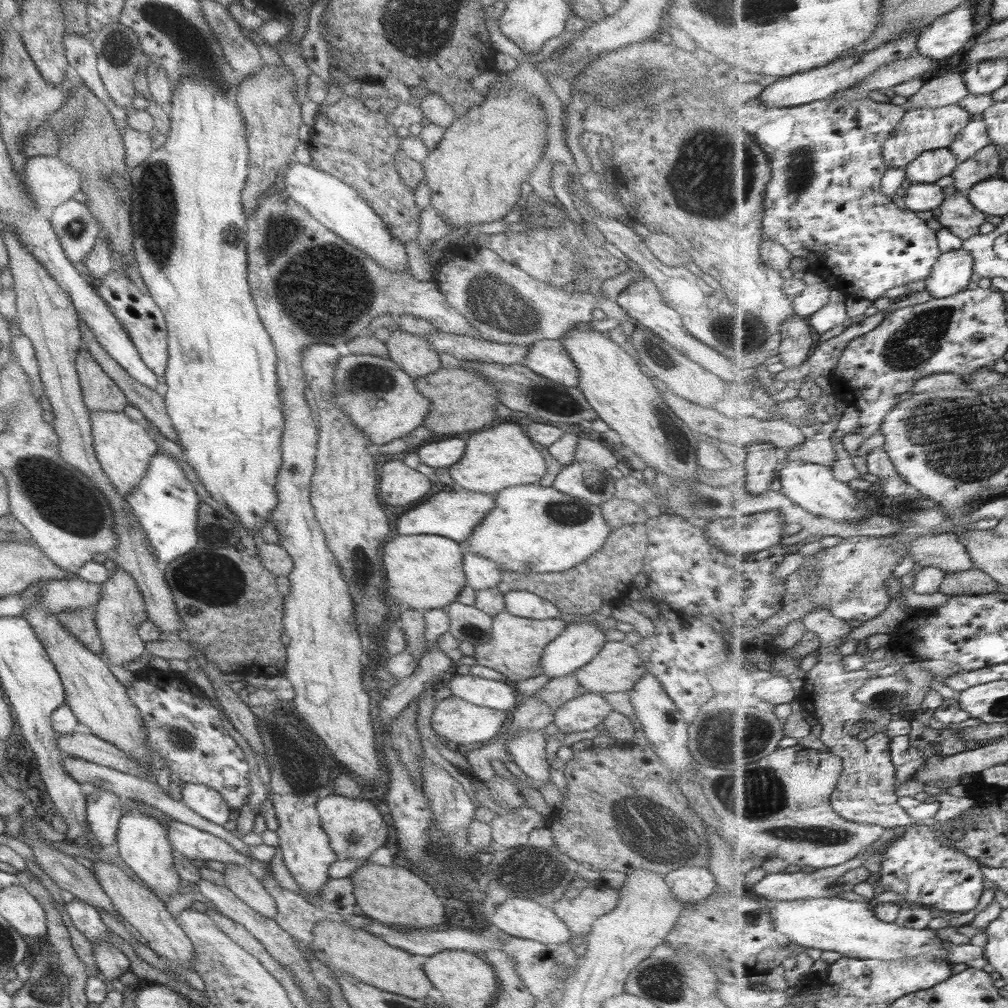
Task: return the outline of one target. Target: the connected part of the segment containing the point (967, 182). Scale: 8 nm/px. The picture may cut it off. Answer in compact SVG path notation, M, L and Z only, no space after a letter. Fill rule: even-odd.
M991 143L989 146L983 147L983 150L977 152L973 158L959 163L952 172L954 187L966 193L983 180L1001 176L1005 150L1005 148Z

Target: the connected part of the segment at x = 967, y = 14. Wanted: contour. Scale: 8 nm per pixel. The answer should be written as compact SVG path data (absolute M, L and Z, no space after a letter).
M963 3L959 9L939 17L925 27L918 38L918 52L939 62L951 58L968 46L975 32L975 4Z

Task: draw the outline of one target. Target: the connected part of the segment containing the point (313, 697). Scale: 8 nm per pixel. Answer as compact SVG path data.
M275 193L268 196L263 196L258 200L258 205L255 210L251 213L245 213L245 232L244 239L246 244L246 277L250 295L256 308L257 316L259 317L262 327L265 332L269 335L271 344L274 348L276 356L276 381L278 386L278 397L280 398L283 414L285 418L285 426L283 426L283 434L281 434L281 465L279 465L279 471L275 477L275 496L277 496L277 505L271 511L269 522L273 523L273 528L279 533L280 547L287 552L287 556L291 562L291 572L287 575L289 580L289 594L283 596L283 614L282 614L282 625L285 636L289 638L289 643L286 647L286 661L284 664L283 676L289 680L293 688L293 708L299 715L299 718L309 726L309 730L323 742L323 746L329 750L329 754L333 754L333 758L337 762L343 764L343 770L347 772L353 772L351 776L355 780L365 780L367 784L375 784L377 778L379 778L379 768L381 768L381 760L379 760L379 752L377 752L377 744L375 744L375 732L373 732L373 726L371 725L371 716L369 716L369 696L366 693L366 678L362 672L363 653L361 652L361 645L359 644L359 636L354 622L354 614L352 607L352 600L349 596L347 585L341 577L341 571L337 567L337 561L335 556L331 554L331 551L325 544L323 533L318 527L317 521L314 519L312 507L309 501L309 478L311 478L311 472L315 468L315 460L313 454L315 454L315 440L317 440L317 430L313 426L313 418L311 418L311 410L305 401L303 394L303 388L306 386L306 382L302 373L300 365L300 352L304 346L308 344L330 344L335 345L338 342L346 342L352 338L365 334L363 331L368 325L369 321L375 316L381 316L383 314L390 314L392 316L399 316L402 314L410 314L411 316L419 317L426 320L429 324L432 324L436 330L444 333L457 334L461 336L471 336L473 338L480 338L480 333L477 328L474 327L464 316L461 316L451 305L447 304L441 291L436 287L433 282L423 282L414 279L407 270L404 272L388 272L379 268L368 256L365 256L362 252L359 252L356 248L349 246L346 242L343 242L340 238L337 238L335 234L329 232L327 228L321 226L319 222L313 220L311 216L307 214L299 205L295 204L292 200L289 200L283 194Z

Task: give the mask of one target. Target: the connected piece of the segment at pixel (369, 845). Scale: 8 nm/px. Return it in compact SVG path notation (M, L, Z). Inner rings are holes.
M327 795L318 799L315 810L320 818L320 827L328 836L330 849L338 858L357 861L367 859L372 850L383 845L387 838L387 826L381 814L367 800L345 798L339 795Z

